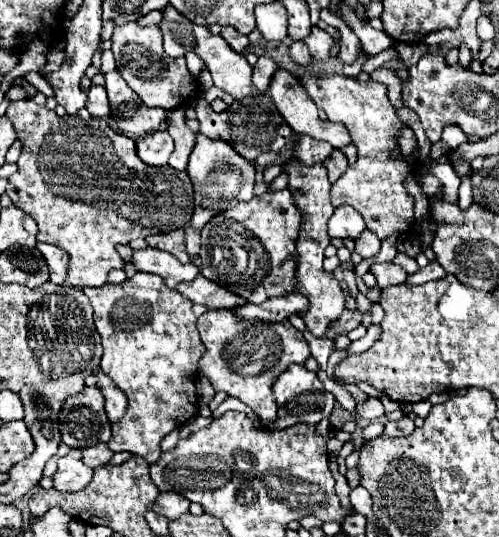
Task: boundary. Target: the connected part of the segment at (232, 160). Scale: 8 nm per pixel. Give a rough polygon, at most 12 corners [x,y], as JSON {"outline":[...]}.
{"outline":[[198,133],[192,229],[254,197],[254,165]]}

